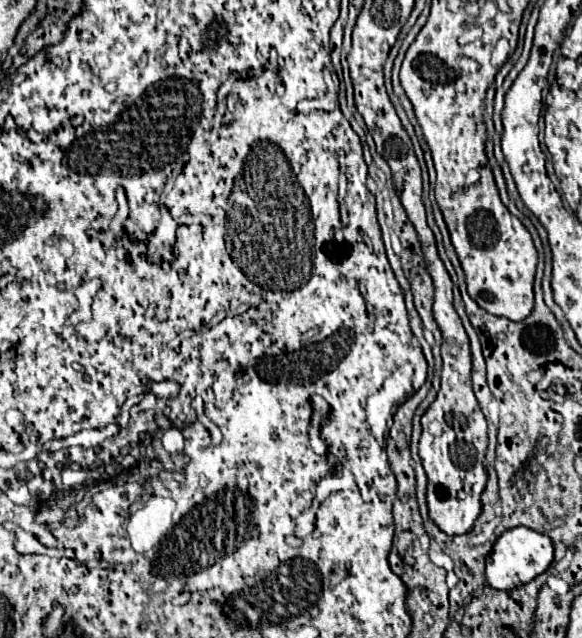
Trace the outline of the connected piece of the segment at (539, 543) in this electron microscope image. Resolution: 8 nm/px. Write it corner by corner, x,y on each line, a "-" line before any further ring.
514,527
506,531
492,549
492,555
486,563
486,579
492,589
510,591
518,585
526,585
538,575
542,575
554,561
554,545
548,535
538,533
530,527

